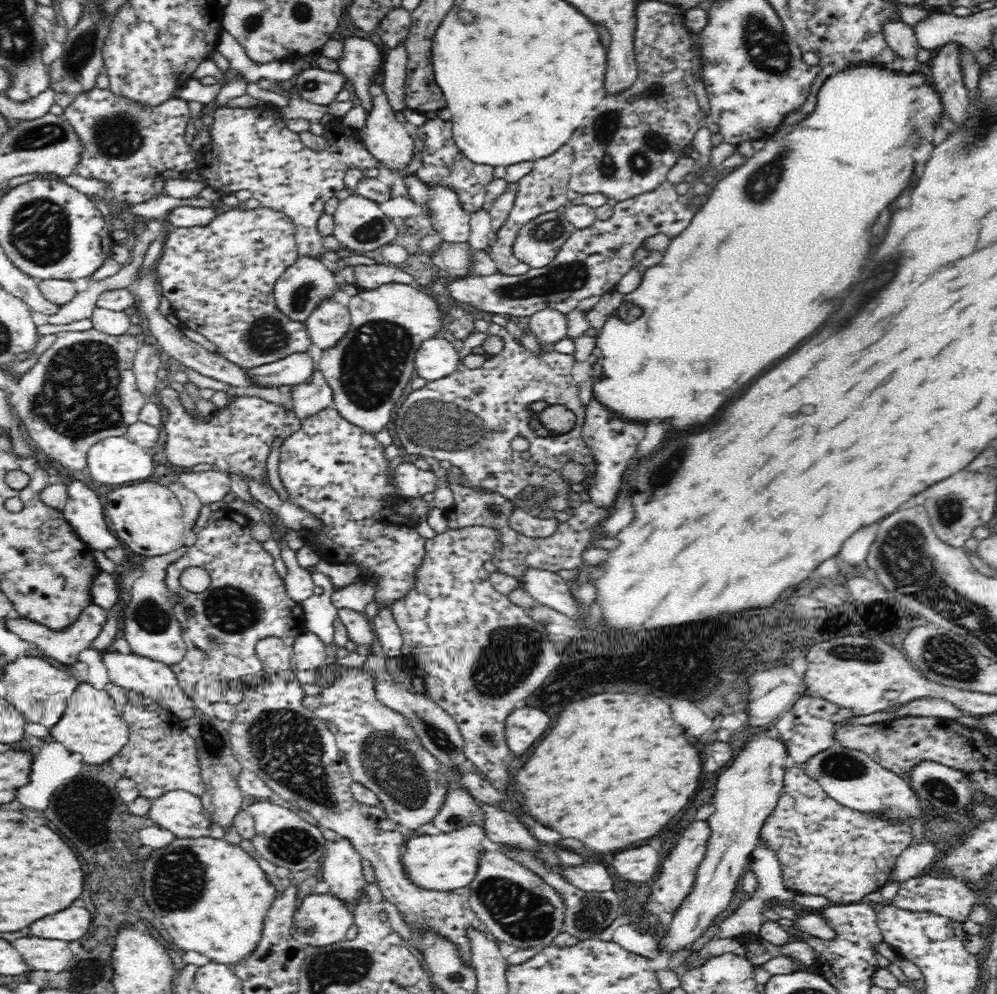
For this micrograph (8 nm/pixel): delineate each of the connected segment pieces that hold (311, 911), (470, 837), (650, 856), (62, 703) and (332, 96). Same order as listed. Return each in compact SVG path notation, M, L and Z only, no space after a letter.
M312 893L305 896L293 914L292 936L305 946L333 945L346 939L348 928L355 923L352 906L334 893Z
M464 826L448 833L437 831L435 835L418 835L407 842L402 864L414 882L426 889L445 891L469 886L476 878L482 854L486 852L482 842L487 836L488 833L477 826Z
M628 846L614 852L612 868L632 882L652 882L661 865L660 852L652 846Z
M28 655L24 658L16 658L10 664L6 663L1 674L7 689L5 699L22 713L27 722L40 722L48 729L54 728L54 725L62 718L68 701L79 683L70 671L62 670L54 664L56 659Z
M316 66L301 70L295 83L302 97L320 106L336 102L336 96L349 85L342 72L322 70Z

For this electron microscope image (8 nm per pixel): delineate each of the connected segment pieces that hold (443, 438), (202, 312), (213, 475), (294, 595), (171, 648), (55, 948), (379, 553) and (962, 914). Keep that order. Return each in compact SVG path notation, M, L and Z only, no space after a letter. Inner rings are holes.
M492 322L488 326L487 332L477 332L466 336L462 340L463 346L459 350L460 362L448 376L437 378L433 381L426 381L426 384L418 390L410 392L402 406L394 414L394 438L400 440L401 451L412 456L425 458L436 458L436 460L448 460L451 466L461 468L468 480L472 480L472 487L480 490L490 490L514 500L519 492L527 486L541 487L546 484L560 484L556 480L556 475L550 478L550 474L558 474L564 468L566 462L574 460L578 464L588 464L593 462L592 451L586 446L582 438L582 427L585 422L586 410L584 402L580 400L579 386L574 381L572 368L576 364L574 354L560 354L552 348L543 348L543 355L536 357L532 355L520 342L508 333L505 327ZM496 335L505 341L505 349L491 359L486 359L479 368L468 368L464 365L463 358L475 351L480 351L482 342L487 336ZM536 401L546 401L549 405L566 406L575 412L577 422L575 428L568 432L567 436L540 438L527 427L529 418L530 404ZM515 436L524 436L529 440L529 450L517 452L510 449L510 442ZM494 472L495 477L487 479L486 473Z
M262 205L252 209L233 207L225 212L215 214L214 218L208 224L202 226L175 227L172 232L164 236L162 257L158 259L158 266L153 267L156 281L162 286L161 296L165 300L168 300L171 313L181 322L183 327L190 328L190 330L206 337L210 342L214 342L218 346L217 352L222 357L240 365L240 367L252 369L256 366L270 364L276 360L286 358L286 356L292 353L305 351L311 343L305 324L292 322L287 317L284 317L278 310L278 307L276 307L276 302L274 301L274 286L278 278L281 278L282 274L301 258L297 251L295 234L295 224L290 220L290 217L286 216L281 210L271 209Z
M215 469L201 473L187 470L174 474L180 474L182 478L178 482L196 494L206 506L224 500L224 496L231 491L230 476Z
M281 538L281 543L280 543L280 548L281 548L281 558L284 562L284 566L286 568L286 575L283 577L283 583L285 586L285 591L287 596L296 601L296 602L304 602L307 598L310 598L314 594L314 588L316 588L316 585L314 585L314 580L312 580L312 576L310 575L310 571L308 571L307 568L302 567L300 563L298 563L298 559L296 558L296 553L292 552L284 543L282 543L282 538Z
M182 546L174 552L140 558L140 560L126 565L126 568L130 572L136 572L138 577L132 580L131 595L121 602L122 611L119 620L124 622L123 636L132 652L168 666L176 664L184 658L186 643L183 639L182 625L173 611L171 592L166 584L166 568L186 554L186 551L187 548Z
M18 938L14 946L22 952L22 958L32 970L48 970L48 972L60 972L68 966L72 960L72 952L66 942L58 940L46 940L46 938Z
M333 407L326 408L314 416L308 416L308 418L302 419L302 428L298 432L290 435L290 438L286 438L280 446L280 464L279 464L279 475L283 485L287 488L289 496L292 498L293 502L298 506L304 507L308 512L314 514L314 517L322 519L322 528L320 530L310 530L306 531L307 538L311 544L319 550L320 559L324 559L330 562L342 562L342 563L356 563L361 564L363 577L378 577L380 581L380 586L376 590L375 598L378 601L378 605L382 603L388 603L391 606L394 599L401 597L406 591L409 591L411 584L413 583L414 572L417 569L417 566L420 564L422 557L424 556L425 551L425 542L426 540L419 536L419 533L416 530L416 525L414 519L406 518L401 514L398 514L396 510L393 509L394 501L397 501L400 498L398 493L398 488L390 484L390 479L386 475L386 470L388 468L388 462L384 459L382 448L375 439L374 435L366 434L362 432L361 428L350 424L345 418L342 418L337 410Z
M930 874L922 875L903 882L896 895L893 897L894 905L901 909L912 911L930 911L952 920L964 923L969 920L974 906L981 904L980 896L976 890L950 878L934 877Z

